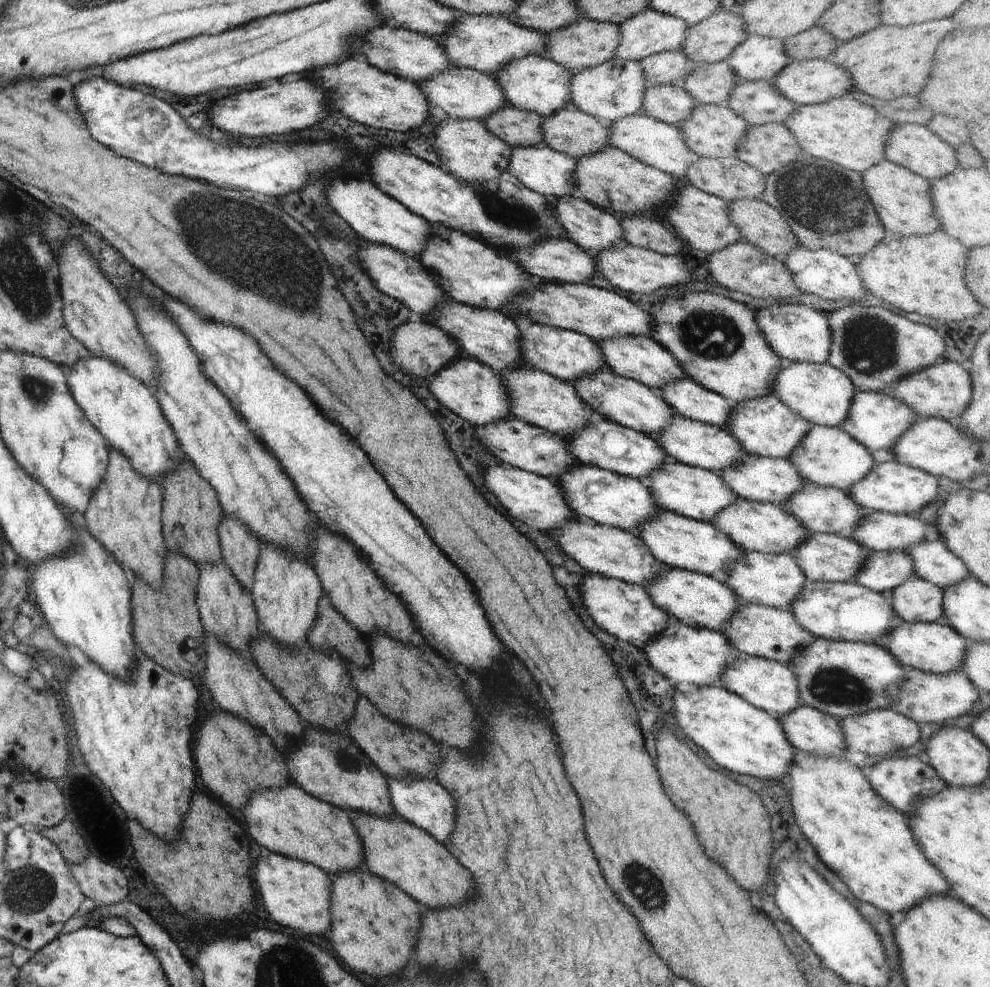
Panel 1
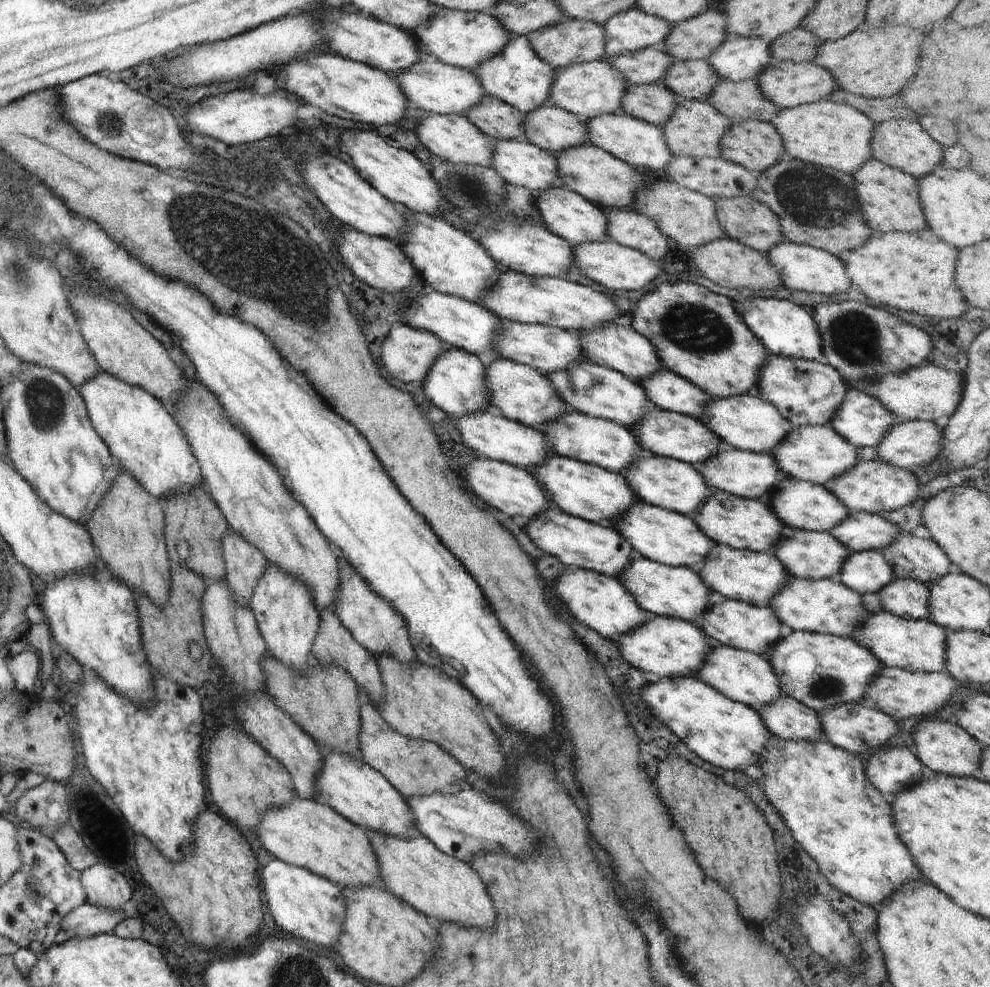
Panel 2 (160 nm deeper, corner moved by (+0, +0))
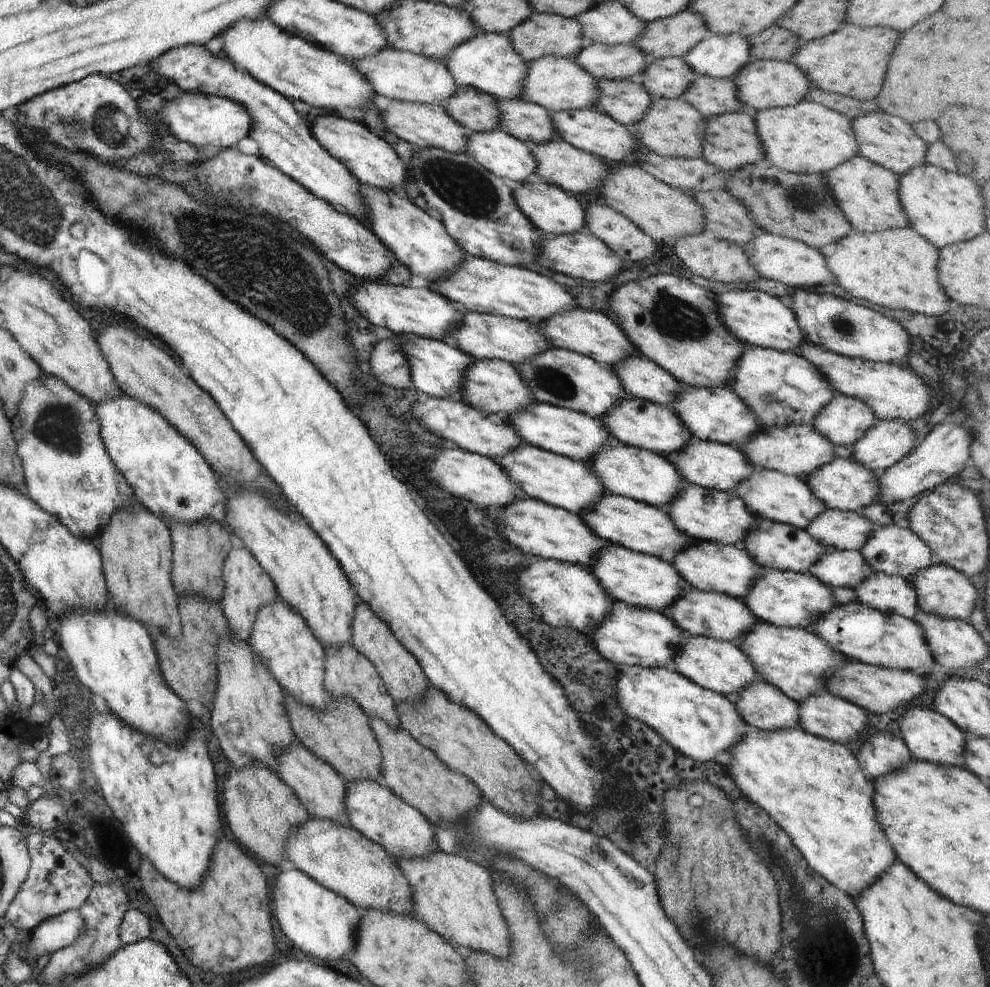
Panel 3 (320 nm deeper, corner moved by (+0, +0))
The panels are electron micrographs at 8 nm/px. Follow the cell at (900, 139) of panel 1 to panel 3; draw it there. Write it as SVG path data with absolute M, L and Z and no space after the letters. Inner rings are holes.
M883 111L870 112L870 114L858 116L856 120L852 121L852 131L858 144L857 155L885 167L887 170L892 170L899 176L908 174L912 168L926 164L928 144L914 132L912 124L899 117Z

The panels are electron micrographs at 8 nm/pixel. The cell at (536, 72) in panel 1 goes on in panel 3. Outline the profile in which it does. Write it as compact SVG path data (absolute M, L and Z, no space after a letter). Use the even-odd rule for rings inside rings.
M478 30L474 36L470 36L470 40L458 44L458 48L454 48L454 52L450 52L444 62L458 87L476 88L479 92L486 92L498 100L524 97L528 62L512 48L508 33L497 34Z

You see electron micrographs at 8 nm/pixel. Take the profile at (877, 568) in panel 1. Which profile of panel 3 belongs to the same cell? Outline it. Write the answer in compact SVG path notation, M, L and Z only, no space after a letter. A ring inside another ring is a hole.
M826 547L822 558L810 568L809 574L818 578L826 586L858 588L858 584L866 582L872 576L873 569L864 560L859 550L839 550Z

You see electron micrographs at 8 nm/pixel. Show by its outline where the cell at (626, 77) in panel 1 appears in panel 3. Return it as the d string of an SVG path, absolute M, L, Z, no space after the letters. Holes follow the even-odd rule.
M544 58L528 63L526 82L524 82L525 100L546 108L548 112L560 112L566 110L592 109L596 106L598 98L598 79L590 72L586 72L576 60L572 58Z

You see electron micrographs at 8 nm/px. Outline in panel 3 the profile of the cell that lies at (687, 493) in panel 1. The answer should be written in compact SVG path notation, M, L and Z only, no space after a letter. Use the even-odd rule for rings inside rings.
M617 440L606 444L606 448L602 448L602 452L598 452L598 456L594 456L588 464L594 468L606 492L654 507L667 508L668 504L672 504L672 500L676 500L678 492L682 492L682 486L686 482L683 474L678 474L676 466L667 457L621 444Z

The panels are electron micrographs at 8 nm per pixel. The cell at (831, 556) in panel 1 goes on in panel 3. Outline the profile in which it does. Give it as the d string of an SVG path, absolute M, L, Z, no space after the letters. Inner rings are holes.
M759 519L758 522L763 526L748 534L748 538L741 545L745 550L762 566L780 571L792 571L798 573L808 573L810 568L822 558L826 546L814 540L804 529L790 526L790 524L769 522L766 519Z

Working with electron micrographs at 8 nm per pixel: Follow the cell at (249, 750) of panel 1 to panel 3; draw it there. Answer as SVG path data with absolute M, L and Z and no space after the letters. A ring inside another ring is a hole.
M261 763L240 772L232 771L228 778L230 780L226 784L230 788L222 788L222 812L226 812L226 824L238 843L265 860L266 864L273 864L279 869L287 866L288 834L302 826L309 816L300 799L278 774Z

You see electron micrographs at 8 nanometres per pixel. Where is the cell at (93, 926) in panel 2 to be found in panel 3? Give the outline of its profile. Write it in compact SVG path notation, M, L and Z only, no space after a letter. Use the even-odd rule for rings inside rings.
M79 909L62 912L42 923L37 928L34 940L30 940L30 952L27 959L30 966L46 954L55 954L64 948L70 947L86 932L86 920L82 920Z

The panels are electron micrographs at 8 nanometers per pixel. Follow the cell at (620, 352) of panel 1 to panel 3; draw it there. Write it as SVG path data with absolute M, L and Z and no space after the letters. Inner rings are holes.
M579 307L570 308L570 312L560 312L558 316L552 316L550 320L544 320L542 324L546 338L550 340L550 345L557 348L582 354L582 356L592 358L596 363L605 365L610 369L615 369L622 360L629 356L638 356L641 353L634 344L628 340L626 332L602 312L585 310Z

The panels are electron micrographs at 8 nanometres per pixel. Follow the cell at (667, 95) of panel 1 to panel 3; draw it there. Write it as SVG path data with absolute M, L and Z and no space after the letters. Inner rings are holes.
M598 80L598 102L594 110L608 114L622 126L633 127L646 116L653 99L642 84L630 80Z

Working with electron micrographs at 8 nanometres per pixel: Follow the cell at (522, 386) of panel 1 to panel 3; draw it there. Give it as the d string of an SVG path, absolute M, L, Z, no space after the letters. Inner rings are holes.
M475 360L466 370L466 380L460 397L467 405L485 414L497 414L507 419L519 416L530 404L534 406L536 398L528 384L522 380L520 372L508 362L502 360Z

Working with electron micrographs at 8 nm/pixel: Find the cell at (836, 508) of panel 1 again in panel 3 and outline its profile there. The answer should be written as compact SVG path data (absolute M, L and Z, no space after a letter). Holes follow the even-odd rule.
M754 467L750 478L738 484L738 488L734 488L732 493L746 504L750 514L754 514L755 517L766 519L768 523L773 521L790 524L800 529L808 528L808 524L814 522L814 518L826 510L826 504L822 504L822 500L814 496L805 478L766 468Z

